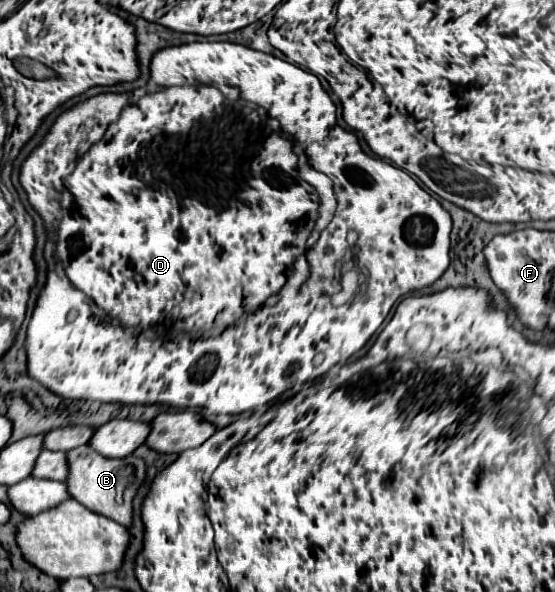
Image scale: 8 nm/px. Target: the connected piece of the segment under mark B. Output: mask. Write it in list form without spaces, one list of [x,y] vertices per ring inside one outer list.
[[[78,446],[76,450],[66,452],[66,462],[68,462],[68,478],[64,484],[68,488],[70,498],[80,502],[88,510],[112,518],[114,522],[128,528],[132,522],[132,498],[146,478],[144,460],[136,456],[104,458],[90,446]]]

